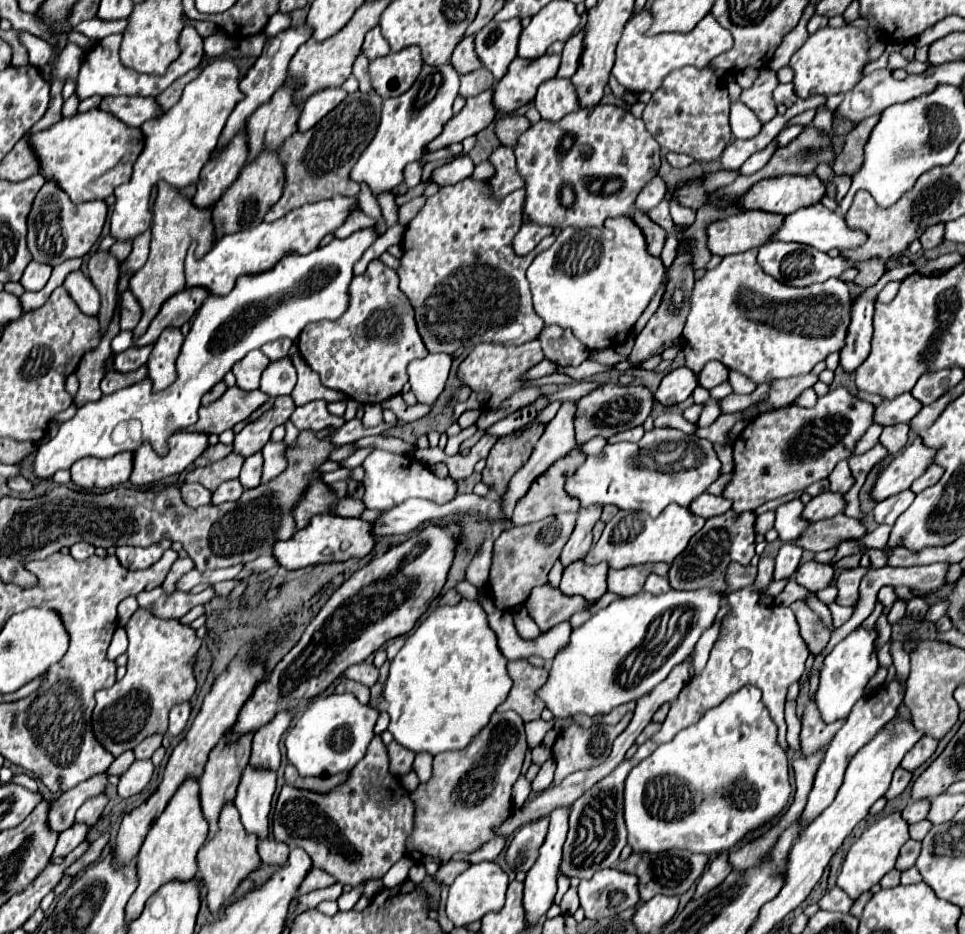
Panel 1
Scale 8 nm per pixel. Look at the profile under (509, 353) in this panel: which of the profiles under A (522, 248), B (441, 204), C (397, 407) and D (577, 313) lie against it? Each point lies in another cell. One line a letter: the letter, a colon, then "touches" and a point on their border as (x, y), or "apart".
A: apart
B: touches (504, 344)
C: apart
D: apart

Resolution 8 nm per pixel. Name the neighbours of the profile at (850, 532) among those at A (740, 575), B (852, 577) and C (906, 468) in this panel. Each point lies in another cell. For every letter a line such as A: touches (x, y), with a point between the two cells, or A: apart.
A: apart
B: apart
C: apart

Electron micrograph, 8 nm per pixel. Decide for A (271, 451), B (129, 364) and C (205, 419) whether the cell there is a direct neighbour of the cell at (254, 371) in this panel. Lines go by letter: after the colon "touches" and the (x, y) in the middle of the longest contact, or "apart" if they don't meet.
A: apart
B: apart
C: touches (244, 389)

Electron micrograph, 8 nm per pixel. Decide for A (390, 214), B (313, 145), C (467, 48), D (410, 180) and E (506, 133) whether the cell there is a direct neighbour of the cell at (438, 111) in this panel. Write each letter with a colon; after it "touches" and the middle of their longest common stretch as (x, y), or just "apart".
A: touches (384, 192)
B: touches (366, 146)
C: touches (454, 69)
D: touches (409, 163)
E: apart

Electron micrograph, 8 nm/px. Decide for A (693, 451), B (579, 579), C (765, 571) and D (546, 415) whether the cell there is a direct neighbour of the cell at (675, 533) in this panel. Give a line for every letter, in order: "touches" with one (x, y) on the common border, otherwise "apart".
A: touches (649, 514)
B: touches (596, 564)
C: apart
D: apart

